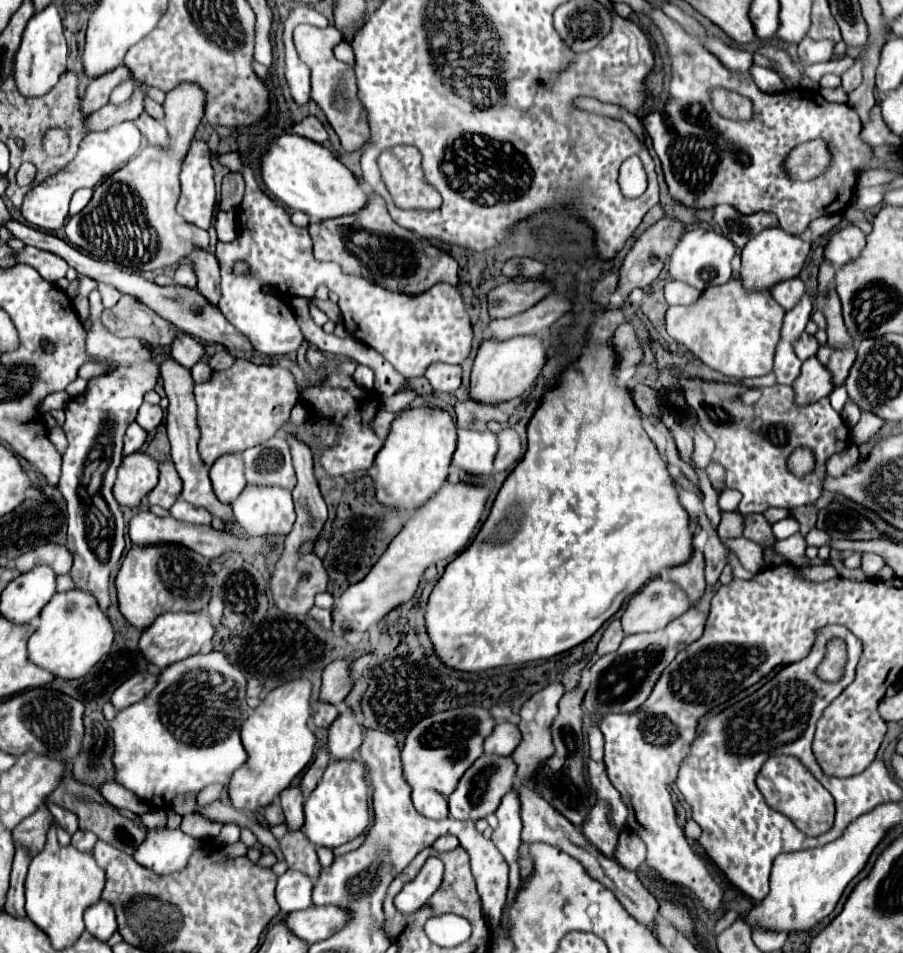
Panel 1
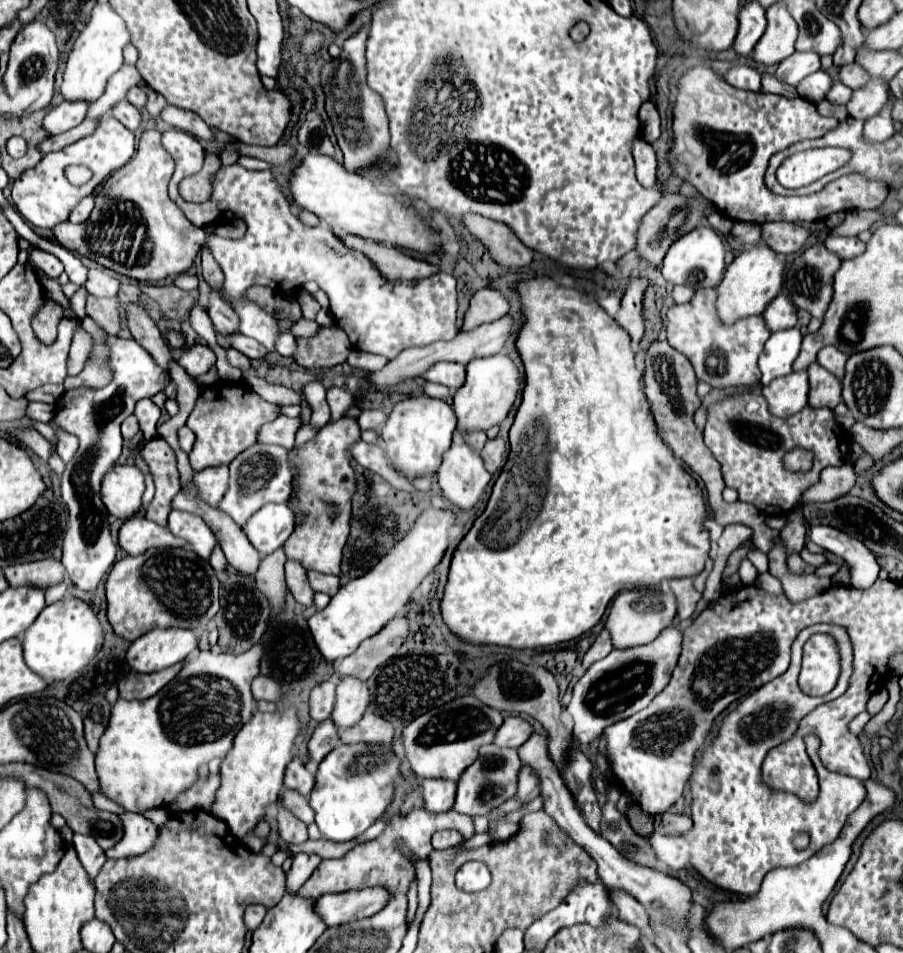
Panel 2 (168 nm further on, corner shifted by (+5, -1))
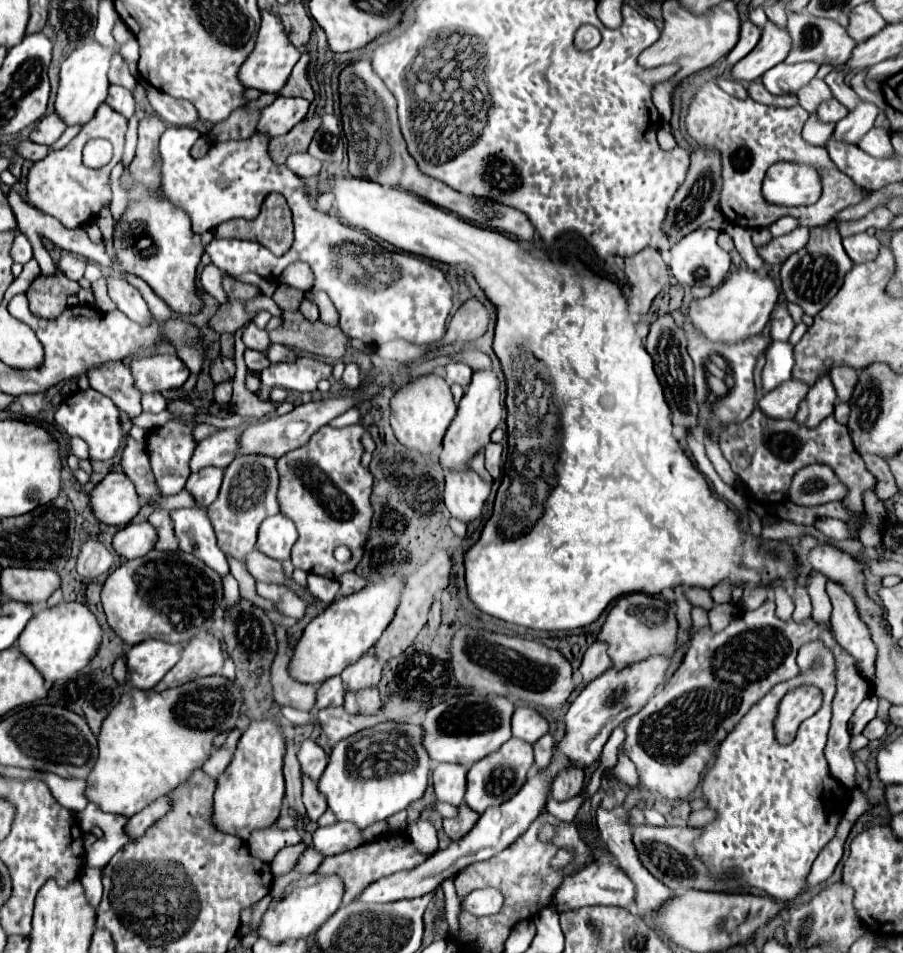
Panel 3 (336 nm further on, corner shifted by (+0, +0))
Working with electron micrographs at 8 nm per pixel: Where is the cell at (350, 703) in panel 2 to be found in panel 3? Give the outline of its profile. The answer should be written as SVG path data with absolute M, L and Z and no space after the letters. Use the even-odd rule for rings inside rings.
M364 654L356 664L346 668L342 672L342 680L348 690L360 690L366 686L376 686L380 682L380 672L382 672L384 662L376 660L372 654Z

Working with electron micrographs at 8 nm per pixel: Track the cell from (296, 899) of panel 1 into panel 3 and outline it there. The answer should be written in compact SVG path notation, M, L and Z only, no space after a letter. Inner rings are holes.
M336 822L334 826L318 828L314 832L314 848L320 850L324 856L334 856L336 852L346 852L362 844L360 828L348 822Z

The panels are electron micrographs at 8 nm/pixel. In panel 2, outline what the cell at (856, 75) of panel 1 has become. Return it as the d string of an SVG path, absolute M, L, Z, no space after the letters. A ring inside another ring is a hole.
M835 81L835 83L831 85L831 91L827 93L827 101L837 103L837 105L845 105L845 103L851 99L851 93L853 93L851 87L843 85L841 81Z

